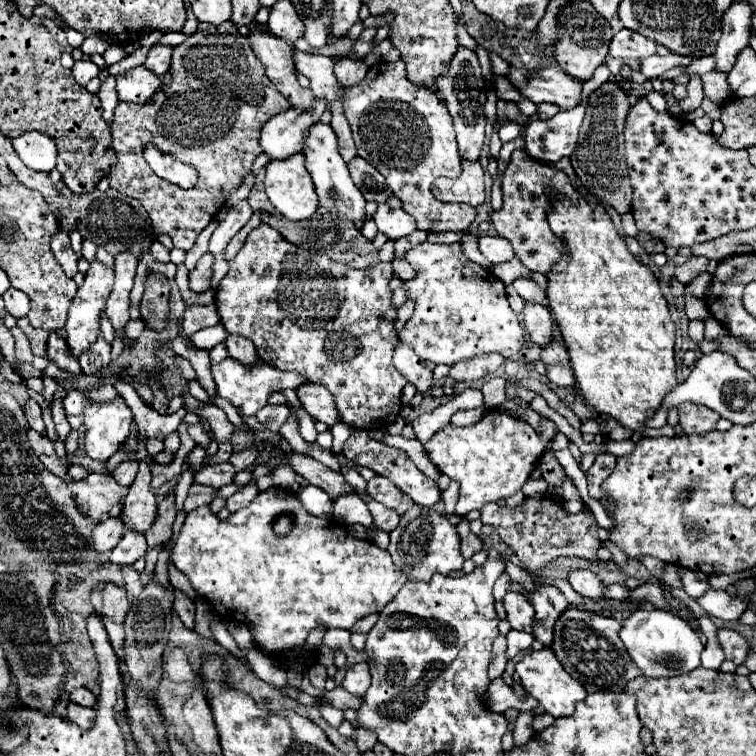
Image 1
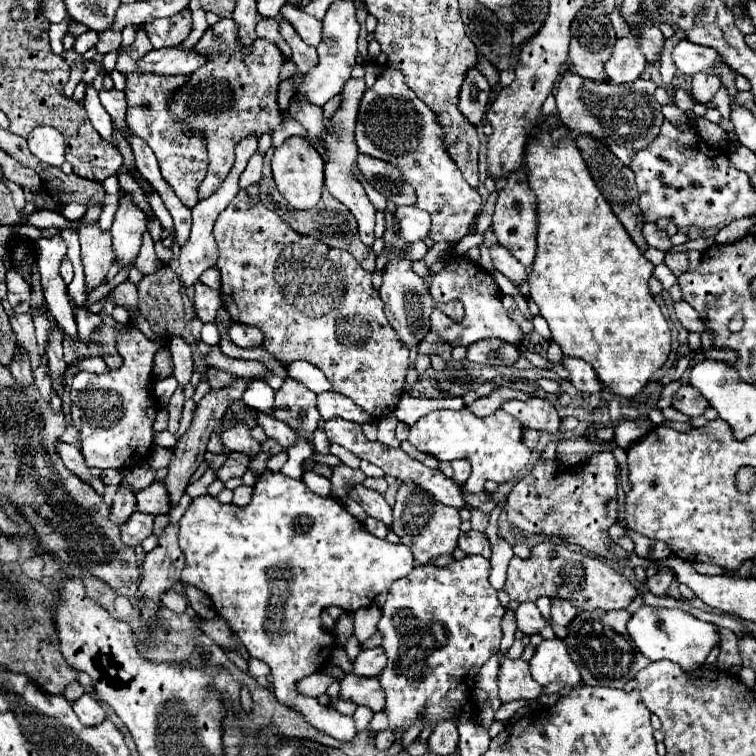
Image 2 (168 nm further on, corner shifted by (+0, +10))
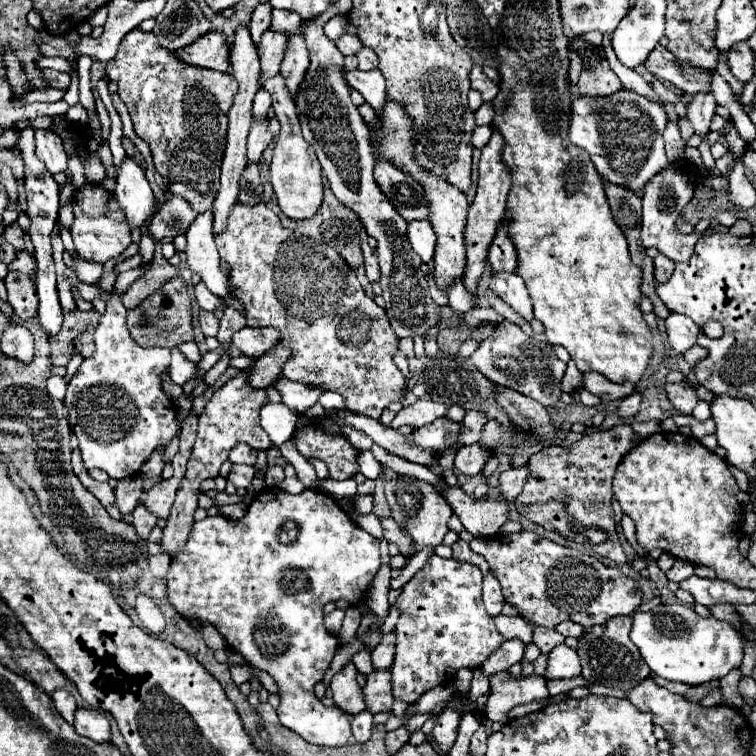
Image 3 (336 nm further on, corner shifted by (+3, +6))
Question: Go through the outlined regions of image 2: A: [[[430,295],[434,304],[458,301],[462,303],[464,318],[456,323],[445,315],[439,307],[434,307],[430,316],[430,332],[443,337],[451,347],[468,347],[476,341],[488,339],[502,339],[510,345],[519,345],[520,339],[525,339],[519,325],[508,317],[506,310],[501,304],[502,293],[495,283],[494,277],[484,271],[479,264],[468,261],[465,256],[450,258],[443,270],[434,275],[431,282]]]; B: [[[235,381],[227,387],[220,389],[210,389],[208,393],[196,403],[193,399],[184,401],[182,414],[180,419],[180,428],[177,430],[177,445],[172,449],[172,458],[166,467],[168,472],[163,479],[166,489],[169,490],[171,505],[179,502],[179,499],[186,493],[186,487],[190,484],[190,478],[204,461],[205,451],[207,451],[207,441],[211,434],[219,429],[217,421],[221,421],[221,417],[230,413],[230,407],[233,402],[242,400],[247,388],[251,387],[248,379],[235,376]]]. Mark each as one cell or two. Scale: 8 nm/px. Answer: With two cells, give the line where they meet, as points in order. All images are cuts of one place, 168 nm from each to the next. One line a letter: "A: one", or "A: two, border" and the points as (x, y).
A: one
B: two, border (197, 403), (193, 409), (190, 423), (177, 440)

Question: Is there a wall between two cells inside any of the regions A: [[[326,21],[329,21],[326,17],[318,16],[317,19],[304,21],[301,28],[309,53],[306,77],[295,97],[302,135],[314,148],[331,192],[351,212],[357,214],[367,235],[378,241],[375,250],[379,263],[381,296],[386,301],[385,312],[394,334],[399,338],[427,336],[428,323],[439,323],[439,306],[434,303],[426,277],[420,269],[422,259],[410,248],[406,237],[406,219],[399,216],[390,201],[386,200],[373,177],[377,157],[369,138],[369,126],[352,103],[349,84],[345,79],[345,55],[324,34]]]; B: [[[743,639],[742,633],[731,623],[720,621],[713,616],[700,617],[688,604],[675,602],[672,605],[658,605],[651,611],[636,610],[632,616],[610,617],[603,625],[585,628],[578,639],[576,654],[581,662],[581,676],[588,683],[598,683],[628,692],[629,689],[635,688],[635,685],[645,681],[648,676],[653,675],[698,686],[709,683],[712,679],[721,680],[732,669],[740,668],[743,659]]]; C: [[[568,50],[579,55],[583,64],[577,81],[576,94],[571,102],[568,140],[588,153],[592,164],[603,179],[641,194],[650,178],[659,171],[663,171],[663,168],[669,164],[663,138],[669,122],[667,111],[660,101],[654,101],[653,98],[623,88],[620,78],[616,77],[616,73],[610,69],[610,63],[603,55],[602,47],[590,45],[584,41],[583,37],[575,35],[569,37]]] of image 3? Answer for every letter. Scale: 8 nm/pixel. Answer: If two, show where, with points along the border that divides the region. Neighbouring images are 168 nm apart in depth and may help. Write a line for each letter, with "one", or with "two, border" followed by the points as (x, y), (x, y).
A: one
B: two, border (632, 616), (632, 623), (628, 633), (629, 639), (637, 648), (652, 674)
C: two, border (622, 88), (608, 95), (576, 94)

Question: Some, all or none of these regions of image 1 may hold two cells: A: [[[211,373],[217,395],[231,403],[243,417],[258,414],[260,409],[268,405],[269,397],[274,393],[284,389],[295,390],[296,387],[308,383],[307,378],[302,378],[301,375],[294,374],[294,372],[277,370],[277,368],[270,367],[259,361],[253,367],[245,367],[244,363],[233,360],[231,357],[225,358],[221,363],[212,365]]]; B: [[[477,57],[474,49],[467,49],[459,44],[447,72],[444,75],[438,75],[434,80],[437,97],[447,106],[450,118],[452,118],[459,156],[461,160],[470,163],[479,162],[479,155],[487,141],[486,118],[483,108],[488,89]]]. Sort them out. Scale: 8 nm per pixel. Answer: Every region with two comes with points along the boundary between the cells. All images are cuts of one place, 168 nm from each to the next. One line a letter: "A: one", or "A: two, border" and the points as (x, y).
A: one
B: one

